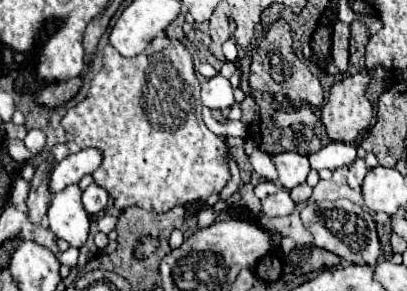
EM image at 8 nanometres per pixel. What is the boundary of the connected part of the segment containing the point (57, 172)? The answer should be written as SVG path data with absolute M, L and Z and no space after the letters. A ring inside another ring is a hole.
M84 149L74 155L68 155L50 173L50 179L48 179L50 193L56 195L68 185L78 183L84 175L94 173L100 167L100 161L102 161L102 153L98 149Z

